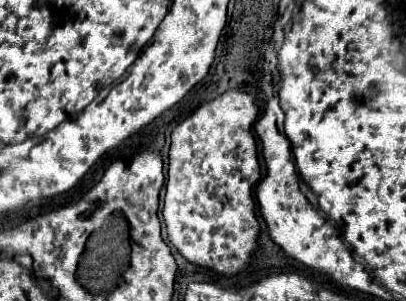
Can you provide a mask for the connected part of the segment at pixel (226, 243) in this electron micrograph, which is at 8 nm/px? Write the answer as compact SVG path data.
M242 89L226 91L214 101L198 107L178 127L174 127L170 135L172 143L168 151L168 183L162 211L168 239L184 259L220 275L234 275L242 271L250 263L252 253L258 249L256 239L260 233L260 223L254 215L252 199L254 187L260 181L260 163L252 135L252 125L258 119L258 113L256 97L252 93Z

